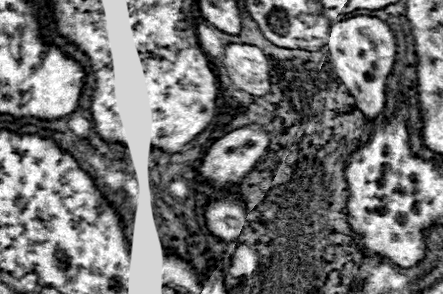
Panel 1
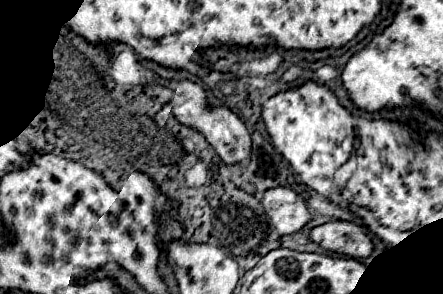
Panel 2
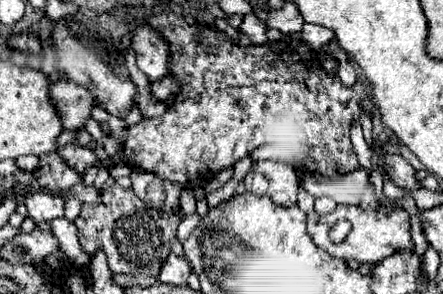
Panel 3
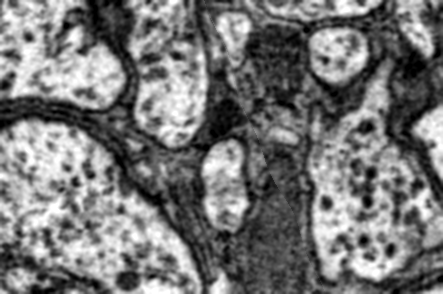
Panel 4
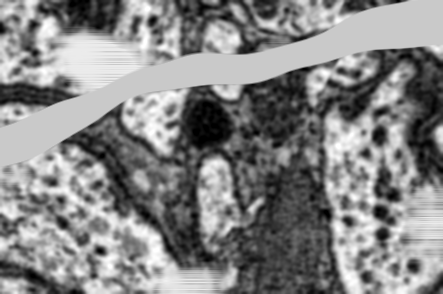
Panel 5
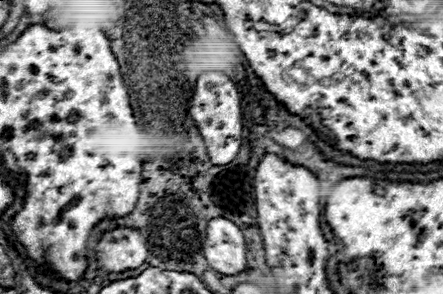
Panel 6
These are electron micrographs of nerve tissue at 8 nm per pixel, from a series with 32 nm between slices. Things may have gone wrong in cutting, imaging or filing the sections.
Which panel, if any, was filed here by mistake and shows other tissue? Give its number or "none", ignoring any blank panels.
3

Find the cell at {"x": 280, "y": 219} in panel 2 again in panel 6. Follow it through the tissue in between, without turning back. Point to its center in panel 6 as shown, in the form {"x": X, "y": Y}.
{"x": 225, "y": 250}

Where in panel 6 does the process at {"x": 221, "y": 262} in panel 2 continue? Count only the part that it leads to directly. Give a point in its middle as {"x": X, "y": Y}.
{"x": 118, "y": 249}

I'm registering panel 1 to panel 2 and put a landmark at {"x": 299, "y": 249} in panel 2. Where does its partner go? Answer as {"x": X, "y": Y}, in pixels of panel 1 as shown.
{"x": 255, "y": 26}

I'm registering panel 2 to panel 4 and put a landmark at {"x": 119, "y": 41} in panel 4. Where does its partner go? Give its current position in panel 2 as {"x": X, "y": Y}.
{"x": 388, "y": 124}

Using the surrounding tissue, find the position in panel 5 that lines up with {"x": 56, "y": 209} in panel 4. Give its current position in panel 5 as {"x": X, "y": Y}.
{"x": 41, "y": 220}

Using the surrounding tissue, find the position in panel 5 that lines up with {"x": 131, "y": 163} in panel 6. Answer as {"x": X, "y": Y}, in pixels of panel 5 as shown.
{"x": 328, "y": 152}

